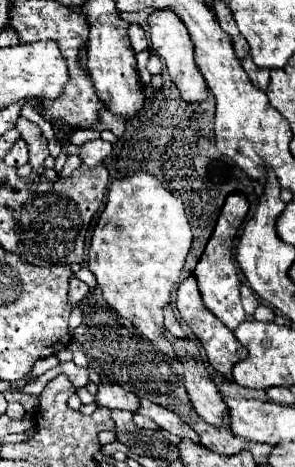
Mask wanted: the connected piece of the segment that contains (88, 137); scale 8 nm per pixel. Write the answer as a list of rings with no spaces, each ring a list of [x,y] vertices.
[[[76,129],[72,131],[72,137],[70,138],[70,141],[76,146],[81,146],[83,143],[93,141],[99,138],[100,132],[98,131],[94,131],[91,129]]]

